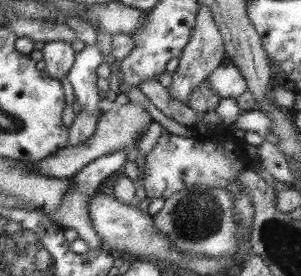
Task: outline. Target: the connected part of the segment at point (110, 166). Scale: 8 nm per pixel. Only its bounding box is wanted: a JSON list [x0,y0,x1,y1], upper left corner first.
[48,150,126,252]

